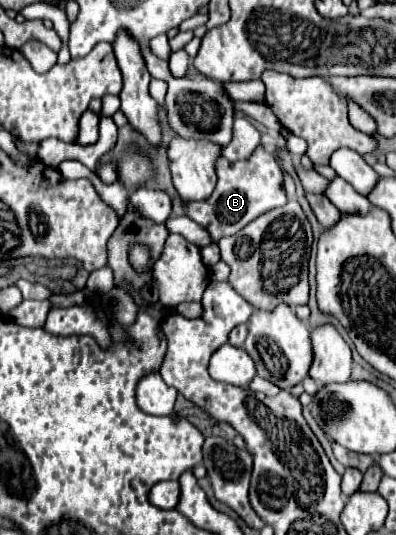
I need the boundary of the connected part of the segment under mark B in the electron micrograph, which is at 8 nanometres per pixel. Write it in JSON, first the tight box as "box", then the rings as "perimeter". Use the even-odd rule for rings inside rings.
{"box":[183,146,287,242],"perimeter":[[[257,146],[247,160],[229,162],[225,158],[219,158],[215,164],[215,170],[217,170],[217,186],[211,198],[203,202],[183,200],[185,216],[195,220],[199,226],[203,226],[209,232],[213,242],[219,242],[225,236],[237,234],[257,216],[277,206],[285,206],[287,202],[285,190],[283,190],[283,172],[275,162],[275,158],[269,152],[265,152],[263,146]]]}

